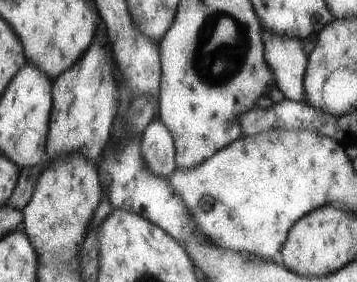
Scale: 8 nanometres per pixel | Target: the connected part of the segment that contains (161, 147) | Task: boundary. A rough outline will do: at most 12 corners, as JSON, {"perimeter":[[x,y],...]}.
{"perimeter":[[158,117],[144,128],[145,168],[168,178],[177,167],[171,130]]}

